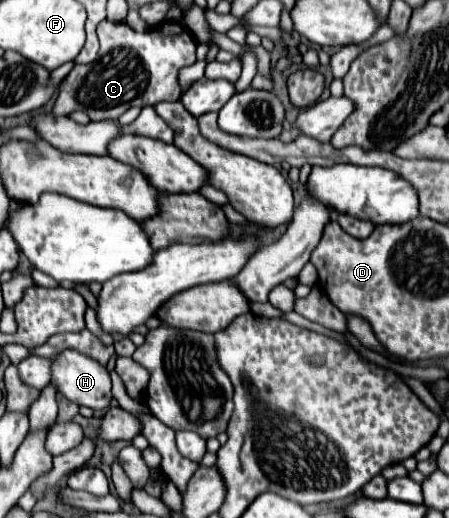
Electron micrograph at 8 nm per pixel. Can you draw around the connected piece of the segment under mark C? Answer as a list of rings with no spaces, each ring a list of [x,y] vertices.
[[[104,19],[98,25],[100,51],[96,61],[88,65],[74,65],[74,69],[66,75],[66,79],[58,87],[58,97],[52,107],[52,115],[70,115],[72,111],[84,111],[92,121],[102,119],[118,119],[130,107],[146,107],[156,105],[160,101],[178,101],[182,91],[178,85],[178,69],[192,65],[196,61],[196,39],[180,22],[166,21],[158,27],[152,27],[144,33],[136,33],[126,23],[112,23]]]

